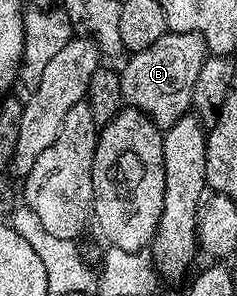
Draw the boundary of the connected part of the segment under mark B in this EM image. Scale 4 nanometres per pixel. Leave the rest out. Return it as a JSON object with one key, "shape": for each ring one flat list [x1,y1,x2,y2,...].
{"shape":[[166,32,152,47,133,54,126,66,121,66,122,100,138,109,161,130,166,130,176,119,191,112,196,77,208,56,206,44,197,33]]}

